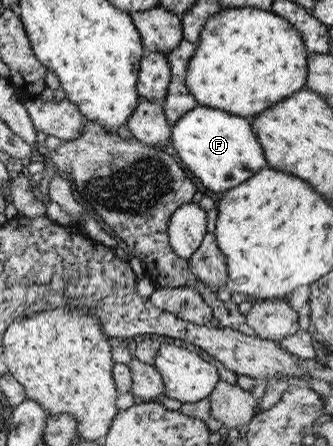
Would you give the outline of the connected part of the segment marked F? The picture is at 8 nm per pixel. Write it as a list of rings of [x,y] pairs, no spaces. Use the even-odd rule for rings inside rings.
[[[196,104],[169,127],[172,149],[175,149],[186,169],[210,191],[208,195],[218,197],[266,167],[261,145],[252,133],[249,123],[249,119]]]

